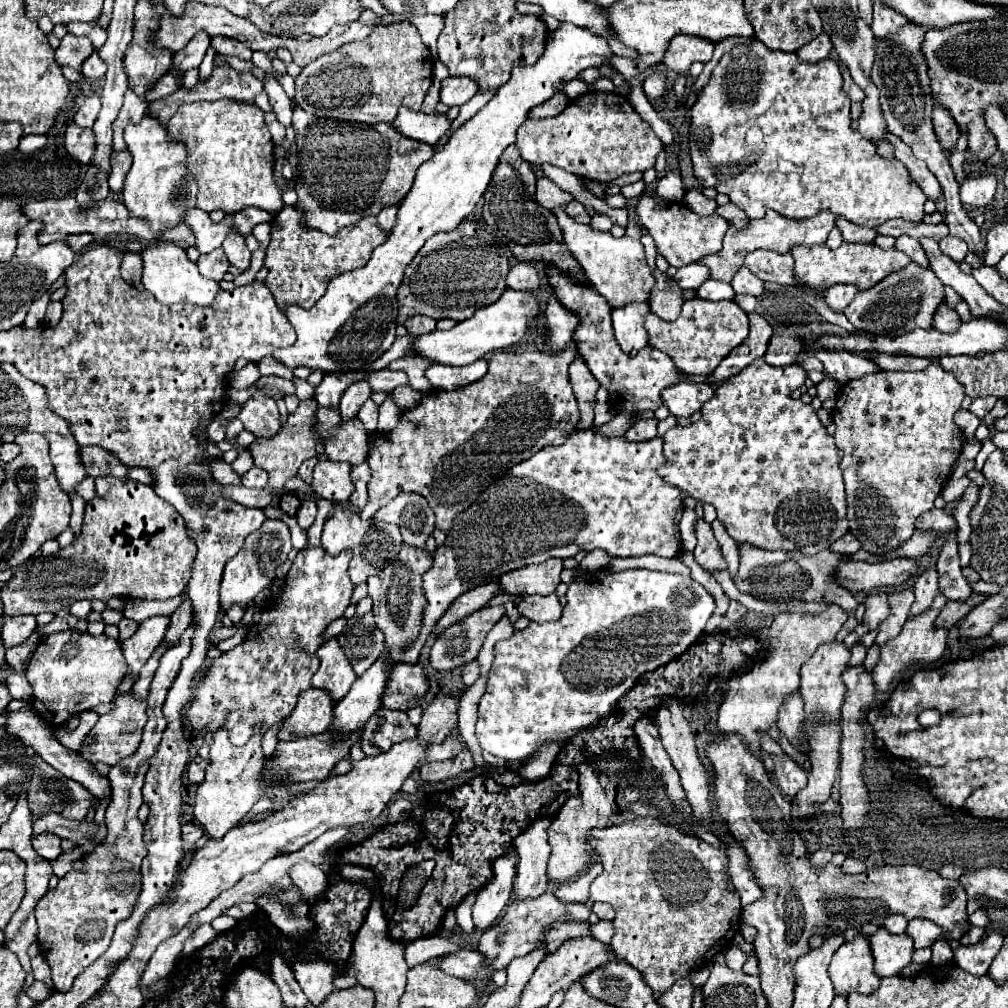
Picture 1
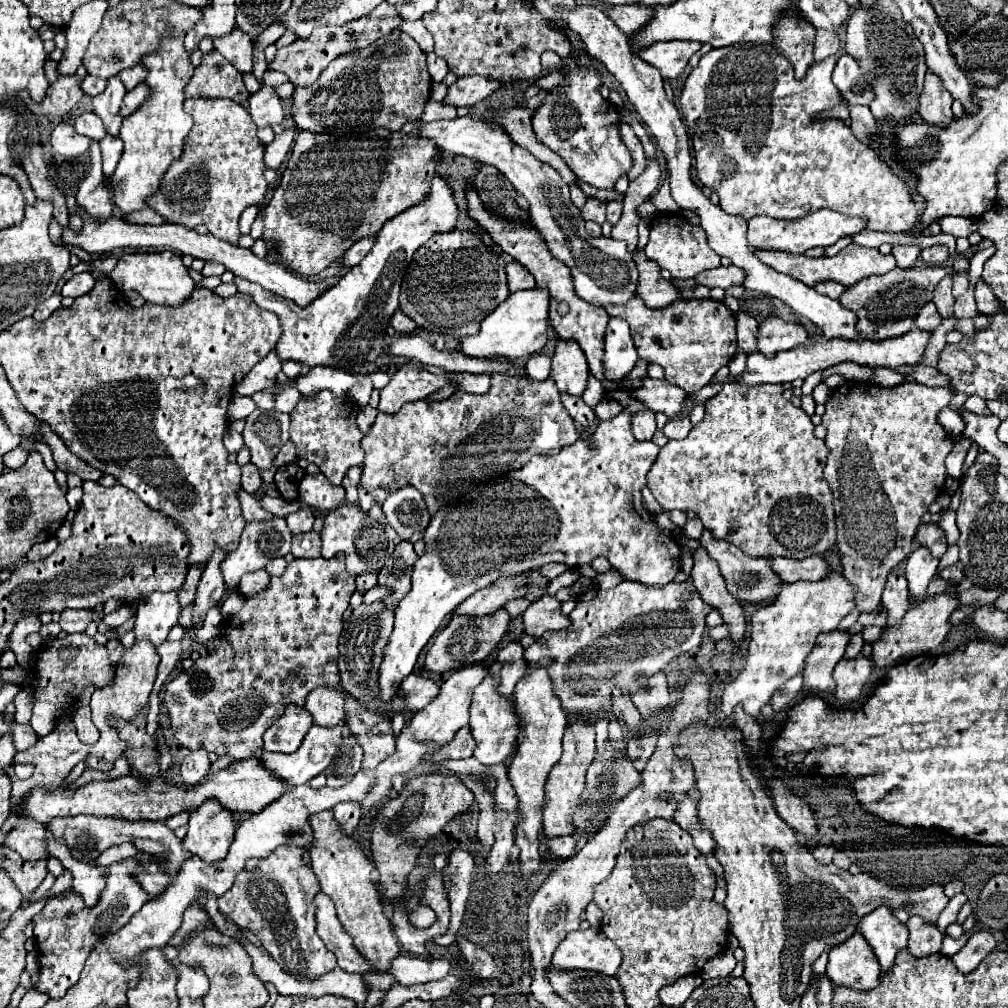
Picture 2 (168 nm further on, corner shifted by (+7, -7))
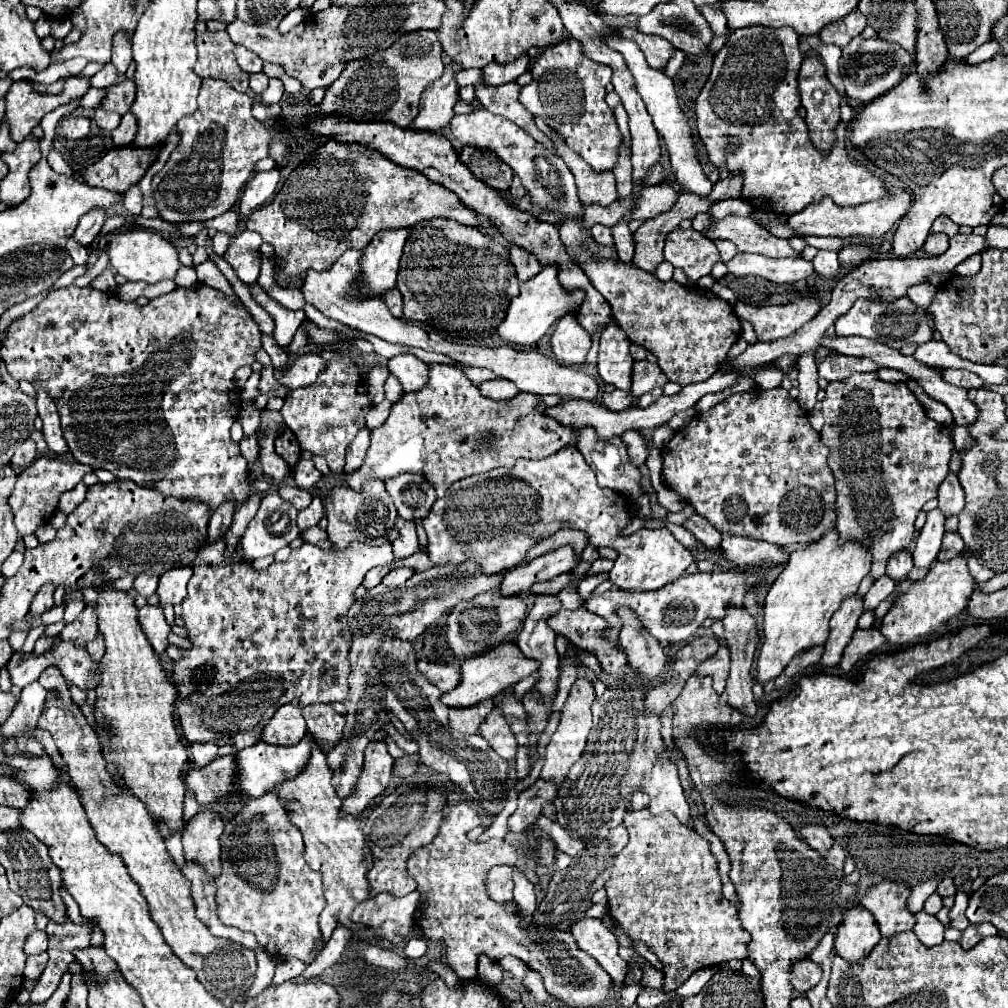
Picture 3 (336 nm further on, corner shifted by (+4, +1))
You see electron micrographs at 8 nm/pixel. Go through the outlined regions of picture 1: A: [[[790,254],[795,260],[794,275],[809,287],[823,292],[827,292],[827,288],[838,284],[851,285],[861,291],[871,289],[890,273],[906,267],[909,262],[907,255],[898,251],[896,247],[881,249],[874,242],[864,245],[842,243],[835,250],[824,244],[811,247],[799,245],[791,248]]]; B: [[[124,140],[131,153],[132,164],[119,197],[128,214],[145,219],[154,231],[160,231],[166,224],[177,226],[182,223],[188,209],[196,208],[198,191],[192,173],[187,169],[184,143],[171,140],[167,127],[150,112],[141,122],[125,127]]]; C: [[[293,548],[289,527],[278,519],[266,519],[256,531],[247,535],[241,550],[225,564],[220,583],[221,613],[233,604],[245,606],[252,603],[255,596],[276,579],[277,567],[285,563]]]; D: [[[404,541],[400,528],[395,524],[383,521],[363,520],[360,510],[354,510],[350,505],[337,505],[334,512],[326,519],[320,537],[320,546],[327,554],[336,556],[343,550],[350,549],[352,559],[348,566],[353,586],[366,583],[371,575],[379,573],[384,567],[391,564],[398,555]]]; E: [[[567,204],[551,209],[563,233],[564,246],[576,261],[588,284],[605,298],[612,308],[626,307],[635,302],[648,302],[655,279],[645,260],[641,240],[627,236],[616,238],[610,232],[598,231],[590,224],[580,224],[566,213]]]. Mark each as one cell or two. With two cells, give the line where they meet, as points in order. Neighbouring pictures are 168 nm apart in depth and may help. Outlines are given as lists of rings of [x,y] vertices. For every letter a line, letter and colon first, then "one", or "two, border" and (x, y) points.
A: one
B: one
C: one
D: one
E: one

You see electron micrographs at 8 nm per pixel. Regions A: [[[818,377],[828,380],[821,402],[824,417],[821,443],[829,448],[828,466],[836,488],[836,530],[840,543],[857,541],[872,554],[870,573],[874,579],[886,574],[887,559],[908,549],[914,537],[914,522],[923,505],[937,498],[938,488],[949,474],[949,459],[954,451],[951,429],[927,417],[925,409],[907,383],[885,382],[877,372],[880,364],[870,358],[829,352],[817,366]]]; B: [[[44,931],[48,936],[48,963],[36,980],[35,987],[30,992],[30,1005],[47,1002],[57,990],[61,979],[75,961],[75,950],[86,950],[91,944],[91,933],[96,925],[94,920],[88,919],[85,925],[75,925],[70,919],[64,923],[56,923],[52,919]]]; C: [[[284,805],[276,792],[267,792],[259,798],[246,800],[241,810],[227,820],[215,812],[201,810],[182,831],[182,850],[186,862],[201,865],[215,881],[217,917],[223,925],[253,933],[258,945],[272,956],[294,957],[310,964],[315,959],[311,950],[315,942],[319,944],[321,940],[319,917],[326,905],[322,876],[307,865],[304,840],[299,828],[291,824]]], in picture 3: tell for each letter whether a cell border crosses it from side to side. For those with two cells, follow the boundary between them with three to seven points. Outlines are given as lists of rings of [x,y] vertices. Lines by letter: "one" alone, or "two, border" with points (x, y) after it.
A: two, border (876, 373), (874, 371), (856, 371), (843, 379), (828, 382)
B: one
C: two, border (225, 820), (219, 837), (221, 870), (220, 874), (213, 880)

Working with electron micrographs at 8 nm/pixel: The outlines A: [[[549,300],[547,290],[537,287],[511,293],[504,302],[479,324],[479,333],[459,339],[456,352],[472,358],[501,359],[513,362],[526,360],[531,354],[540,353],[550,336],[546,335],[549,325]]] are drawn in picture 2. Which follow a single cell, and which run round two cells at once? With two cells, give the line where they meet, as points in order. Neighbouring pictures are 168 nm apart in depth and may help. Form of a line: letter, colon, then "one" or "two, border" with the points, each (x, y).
A: one

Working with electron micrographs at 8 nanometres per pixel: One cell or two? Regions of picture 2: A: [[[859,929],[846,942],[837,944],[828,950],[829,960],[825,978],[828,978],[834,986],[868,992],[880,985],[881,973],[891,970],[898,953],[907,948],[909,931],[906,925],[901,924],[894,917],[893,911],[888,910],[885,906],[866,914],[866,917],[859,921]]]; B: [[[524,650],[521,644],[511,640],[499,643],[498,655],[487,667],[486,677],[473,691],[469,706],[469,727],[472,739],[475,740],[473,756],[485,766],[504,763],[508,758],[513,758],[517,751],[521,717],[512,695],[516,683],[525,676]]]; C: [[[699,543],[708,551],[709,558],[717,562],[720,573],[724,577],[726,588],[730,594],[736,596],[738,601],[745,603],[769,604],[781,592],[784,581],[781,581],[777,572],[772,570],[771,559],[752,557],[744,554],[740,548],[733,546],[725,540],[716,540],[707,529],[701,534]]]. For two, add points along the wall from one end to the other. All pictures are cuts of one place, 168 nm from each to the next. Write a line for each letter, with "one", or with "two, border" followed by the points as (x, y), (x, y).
A: two, border (860, 930), (871, 951), (882, 971)
B: two, border (495, 660), (500, 664), (498, 669), (500, 683), (497, 689), (511, 697)
C: one

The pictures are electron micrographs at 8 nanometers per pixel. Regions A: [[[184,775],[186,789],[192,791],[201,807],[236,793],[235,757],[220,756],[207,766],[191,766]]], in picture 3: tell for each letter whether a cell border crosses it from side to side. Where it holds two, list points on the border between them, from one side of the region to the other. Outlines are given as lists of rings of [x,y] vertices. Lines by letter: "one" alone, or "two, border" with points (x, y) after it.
A: one

